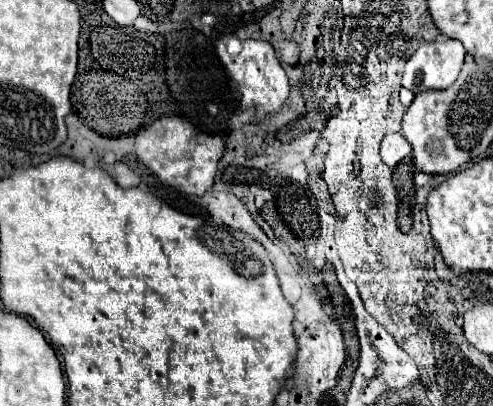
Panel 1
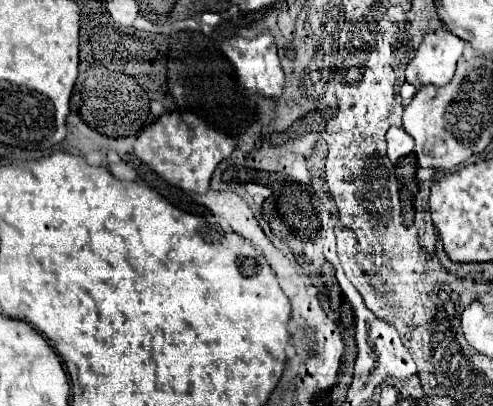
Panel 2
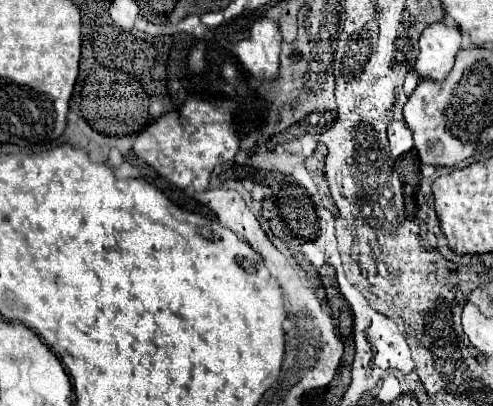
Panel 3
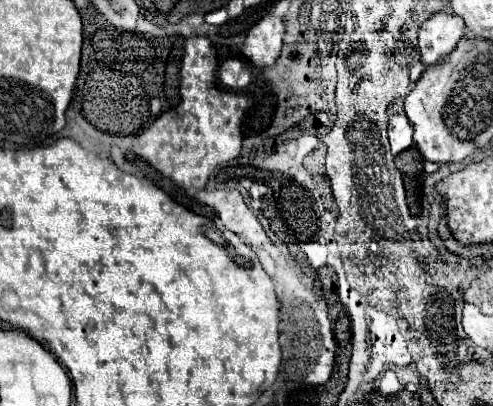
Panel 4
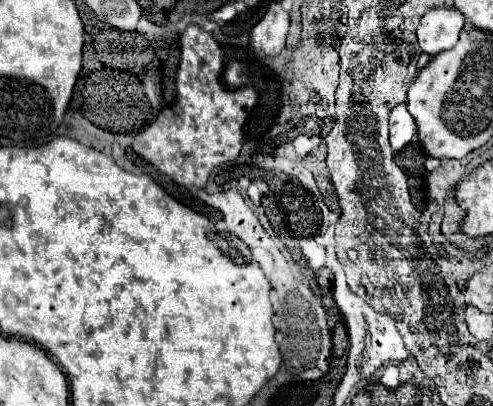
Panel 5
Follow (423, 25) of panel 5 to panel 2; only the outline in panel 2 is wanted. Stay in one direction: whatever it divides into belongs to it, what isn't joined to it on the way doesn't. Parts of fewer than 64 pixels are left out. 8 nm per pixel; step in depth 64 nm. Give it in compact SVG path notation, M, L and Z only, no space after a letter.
M440 28L436 32L428 32L422 44L418 46L416 56L406 68L406 82L414 84L416 88L424 84L444 86L452 80L456 62L462 56L464 40L456 34Z

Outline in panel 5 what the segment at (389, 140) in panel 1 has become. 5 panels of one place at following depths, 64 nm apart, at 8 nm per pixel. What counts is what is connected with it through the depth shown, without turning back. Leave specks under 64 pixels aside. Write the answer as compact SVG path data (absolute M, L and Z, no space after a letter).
M398 104L390 112L390 144L398 152L416 136L416 122L408 112L406 104Z

